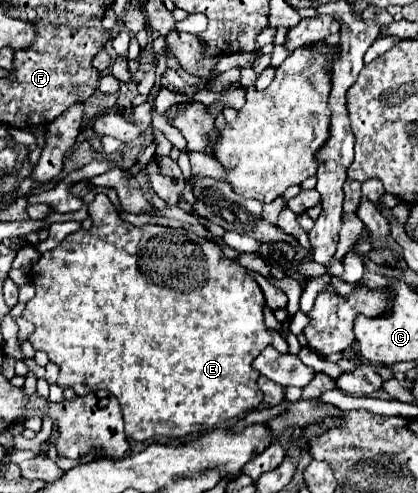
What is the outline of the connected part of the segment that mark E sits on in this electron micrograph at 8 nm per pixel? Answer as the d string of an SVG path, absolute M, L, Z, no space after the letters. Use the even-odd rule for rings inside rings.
M98 192L94 202L90 204L90 218L94 220L92 230L78 230L78 232L66 236L54 250L44 252L40 256L40 260L32 266L32 282L36 286L36 296L26 304L26 310L22 314L28 322L32 322L36 326L36 330L28 338L28 342L34 346L34 350L44 350L48 354L50 362L54 362L60 368L60 376L58 376L56 384L60 388L72 388L76 392L76 396L84 396L84 394L90 394L92 390L100 390L100 388L110 390L122 406L126 438L134 440L134 442L144 442L152 436L170 436L170 438L192 436L192 434L198 434L198 432L204 432L210 428L226 426L226 424L234 422L238 416L258 408L258 404L262 402L262 390L256 384L260 374L252 368L252 362L266 346L272 344L272 336L264 324L264 306L266 306L264 294L262 294L258 282L252 276L248 276L246 268L240 266L236 260L228 260L214 242L198 244L196 240L206 240L206 238L198 238L198 234L192 230L154 226L154 224L136 228L136 226L120 220L120 216L116 214L112 202L108 200L108 196L104 192ZM210 256L220 258L220 264L216 268L206 266L206 258L210 258Z

